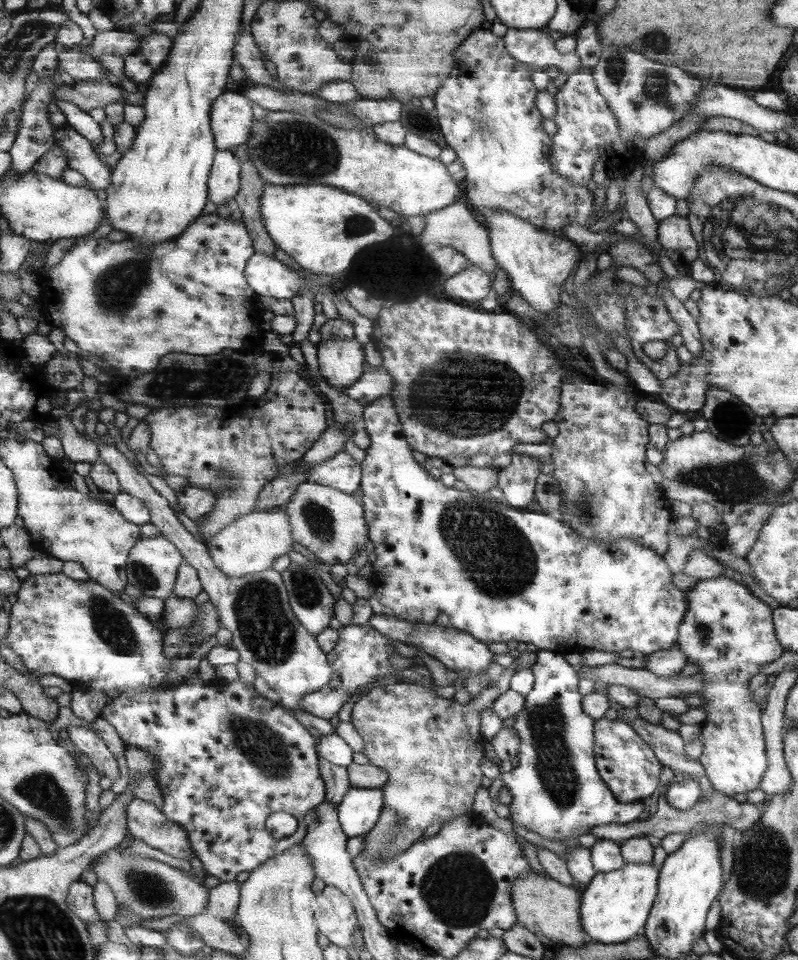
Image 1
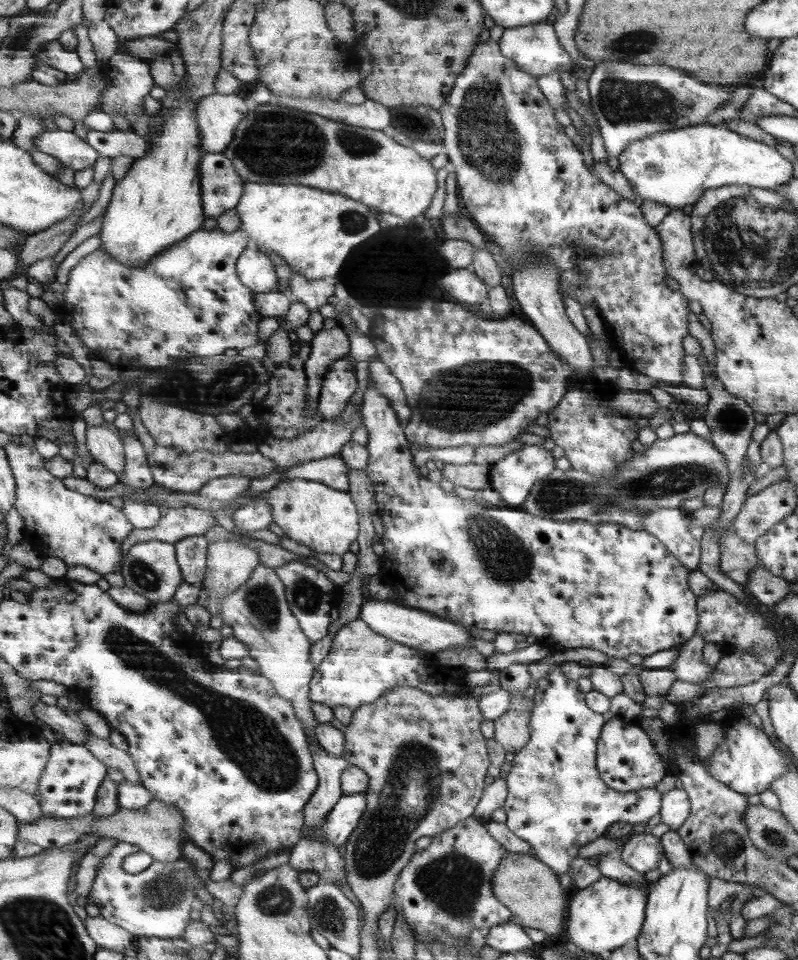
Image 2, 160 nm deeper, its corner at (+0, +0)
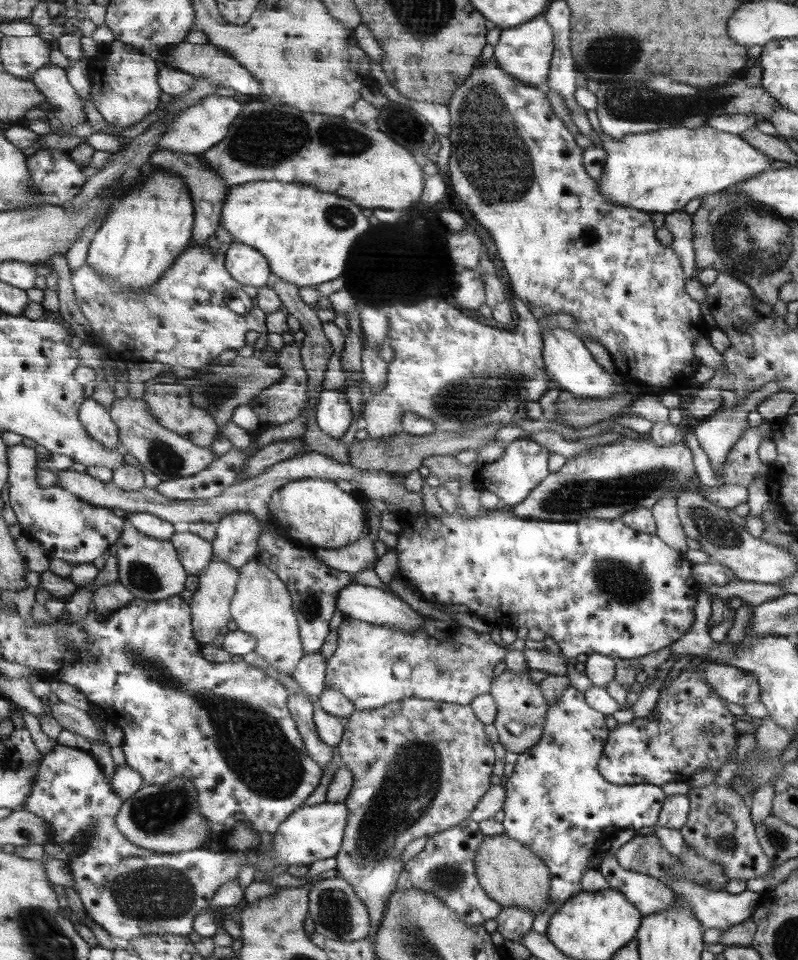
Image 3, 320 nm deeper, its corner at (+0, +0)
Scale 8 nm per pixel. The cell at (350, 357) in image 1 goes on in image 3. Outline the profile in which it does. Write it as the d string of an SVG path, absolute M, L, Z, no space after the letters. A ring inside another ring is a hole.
M325 389L317 409L318 425L321 430L340 440L343 440L343 436L353 424L354 412L350 403L347 403L348 395L345 394L339 389Z

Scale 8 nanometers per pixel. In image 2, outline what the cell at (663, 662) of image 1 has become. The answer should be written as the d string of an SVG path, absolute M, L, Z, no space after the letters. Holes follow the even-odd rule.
M693 635L688 641L680 645L677 659L669 670L673 670L675 680L689 682L689 684L702 684L713 673L713 668L703 662L701 648L704 640L699 635Z

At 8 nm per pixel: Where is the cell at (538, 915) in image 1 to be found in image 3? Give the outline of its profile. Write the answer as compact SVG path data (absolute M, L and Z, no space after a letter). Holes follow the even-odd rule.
M506 833L485 835L476 852L475 864L482 887L504 907L523 907L537 916L543 911L543 902L550 900L552 876L546 861Z

